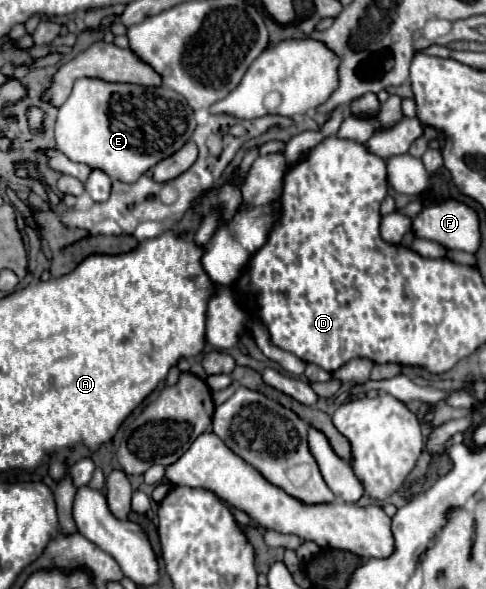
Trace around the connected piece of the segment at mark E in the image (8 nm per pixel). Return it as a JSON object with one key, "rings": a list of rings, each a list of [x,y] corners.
{"rings":[[[95,77],[77,79],[71,95],[59,107],[57,123],[55,123],[55,139],[59,151],[63,151],[71,161],[85,163],[89,167],[103,169],[111,179],[123,179],[125,183],[133,183],[139,175],[147,173],[155,163],[173,155],[179,147],[183,147],[195,129],[193,109],[187,101],[171,91],[169,87],[141,87],[129,83],[109,83]]]}

